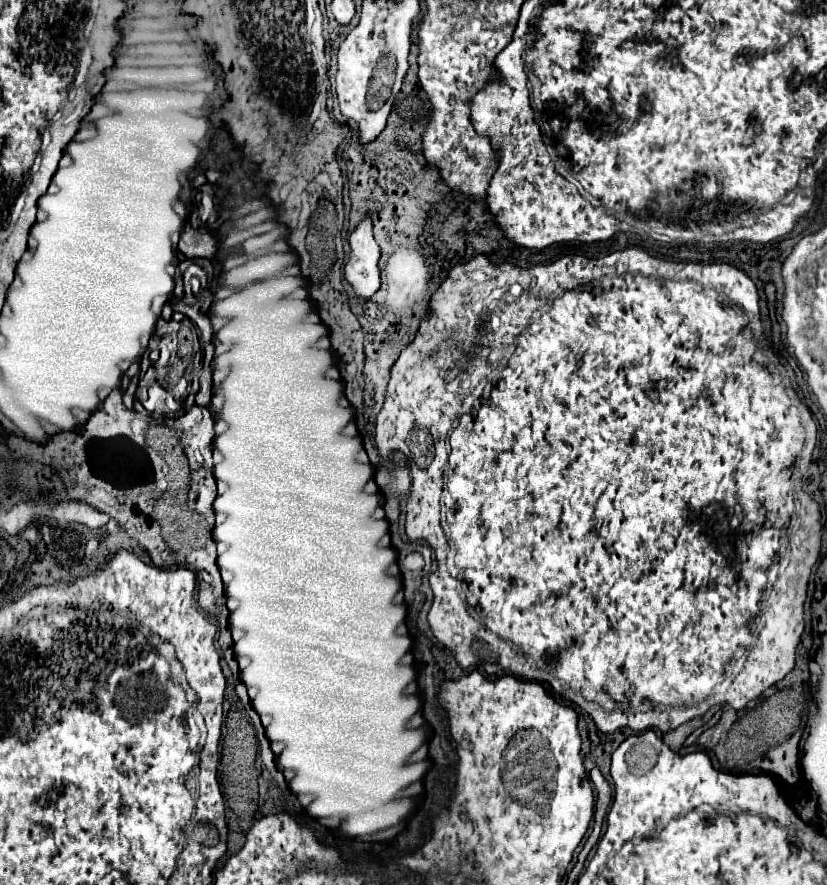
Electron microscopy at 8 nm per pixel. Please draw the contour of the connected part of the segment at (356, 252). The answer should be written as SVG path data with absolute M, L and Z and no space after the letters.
M366 215L350 233L350 259L344 265L344 277L354 287L358 297L372 297L380 287L380 247L372 235L372 219Z

